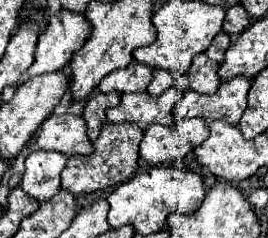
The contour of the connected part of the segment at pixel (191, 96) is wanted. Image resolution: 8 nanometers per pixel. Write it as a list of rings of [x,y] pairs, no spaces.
[[[233,77],[223,81],[213,95],[201,95],[197,91],[187,91],[175,105],[173,115],[181,119],[201,117],[205,121],[225,121],[229,125],[239,125],[239,119],[247,107],[247,91],[251,81],[245,77]]]

